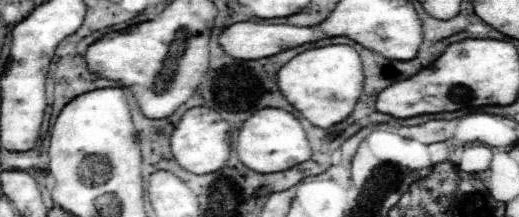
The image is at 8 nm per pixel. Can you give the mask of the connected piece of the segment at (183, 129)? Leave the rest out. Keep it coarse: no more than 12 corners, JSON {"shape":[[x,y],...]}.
{"shape":[[208,106],[186,110],[172,154],[192,174],[220,170],[230,124]]}

